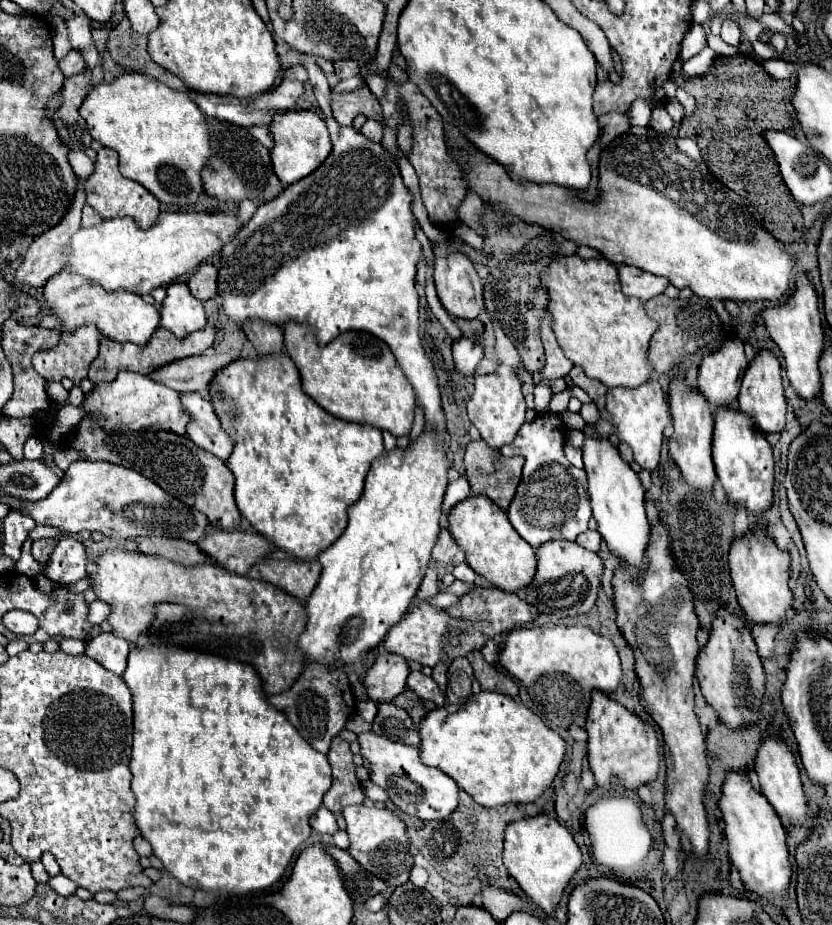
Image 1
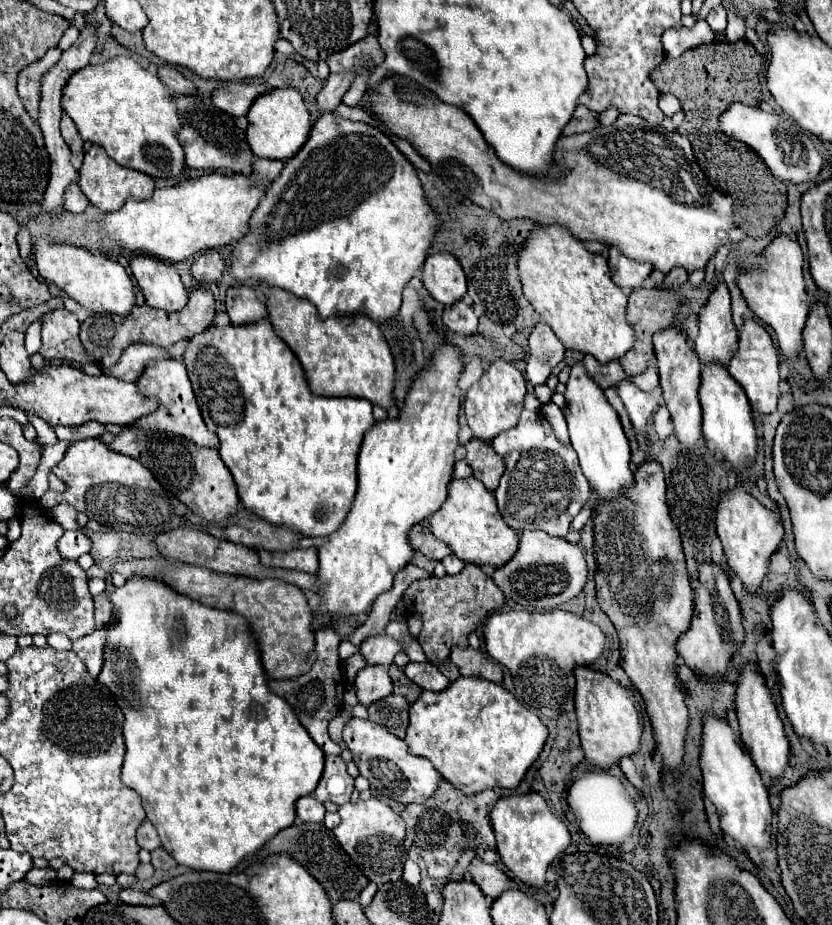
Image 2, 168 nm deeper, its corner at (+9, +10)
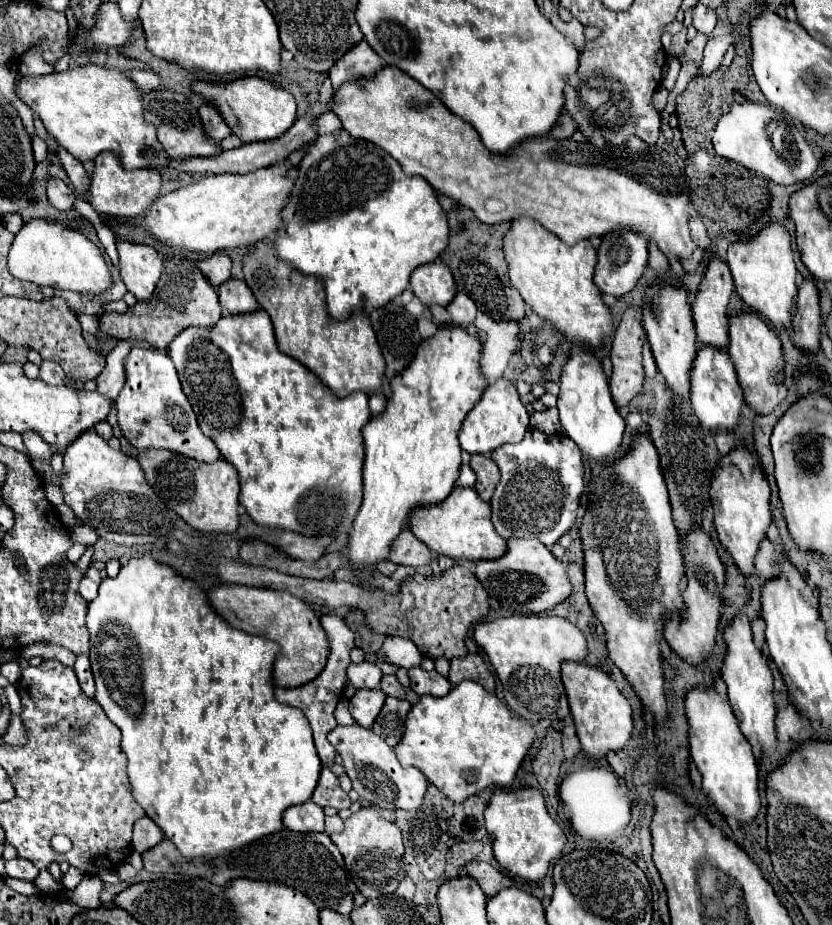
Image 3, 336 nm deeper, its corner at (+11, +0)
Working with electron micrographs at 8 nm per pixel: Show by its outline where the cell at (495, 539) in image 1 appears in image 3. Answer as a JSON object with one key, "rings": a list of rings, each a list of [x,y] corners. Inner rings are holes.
{"rings":[[[453,488],[447,500],[435,506],[425,506],[423,510],[413,510],[409,518],[411,532],[425,542],[431,550],[441,556],[449,556],[453,560],[497,560],[507,552],[507,542],[493,530],[491,524],[491,506],[481,500],[475,488]]]}

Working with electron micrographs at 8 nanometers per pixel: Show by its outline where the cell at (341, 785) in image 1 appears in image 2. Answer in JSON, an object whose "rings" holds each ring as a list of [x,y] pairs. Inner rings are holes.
{"rings":[[[325,756],[325,770],[313,796],[319,802],[331,800],[341,806],[349,802],[351,792],[353,792],[353,778],[347,774],[347,768],[341,756]]]}

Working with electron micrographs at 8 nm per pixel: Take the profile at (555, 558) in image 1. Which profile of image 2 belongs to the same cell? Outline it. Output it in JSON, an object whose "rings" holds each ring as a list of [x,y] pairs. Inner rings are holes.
{"rings":[[[523,530],[519,534],[519,550],[507,564],[503,564],[501,568],[495,568],[491,572],[491,578],[507,598],[511,598],[515,604],[523,606],[525,610],[551,610],[551,608],[575,598],[583,590],[585,580],[587,580],[587,566],[585,566],[581,548],[575,544],[569,544],[565,538],[549,536],[543,530]]]}

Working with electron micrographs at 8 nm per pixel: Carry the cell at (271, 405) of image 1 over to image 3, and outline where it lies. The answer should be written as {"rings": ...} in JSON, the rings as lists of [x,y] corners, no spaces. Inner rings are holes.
{"rings":[[[257,310],[253,314],[241,314],[241,316],[225,316],[221,318],[213,328],[185,328],[171,344],[169,344],[169,356],[179,372],[179,380],[183,384],[183,392],[187,394],[193,412],[197,414],[197,422],[201,432],[211,438],[221,456],[233,464],[239,472],[239,484],[241,484],[241,494],[239,494],[239,504],[247,510],[251,520],[259,526],[269,526],[269,528],[283,528],[291,530],[297,534],[341,534],[349,532],[353,518],[361,506],[363,498],[363,438],[361,438],[361,428],[371,420],[371,412],[367,406],[367,394],[363,392],[353,392],[343,400],[333,398],[331,390],[325,388],[313,372],[309,372],[303,364],[293,360],[291,356],[279,352],[275,334],[273,334],[273,324],[271,318],[265,310]]]}

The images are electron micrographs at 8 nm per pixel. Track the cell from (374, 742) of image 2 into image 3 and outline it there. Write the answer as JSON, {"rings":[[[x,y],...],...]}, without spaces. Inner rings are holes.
{"rings":[[[359,724],[353,726],[337,726],[329,734],[329,742],[335,746],[339,756],[343,758],[343,766],[347,770],[347,776],[353,782],[353,790],[359,792],[361,798],[367,802],[389,808],[389,810],[417,810],[423,802],[425,790],[427,790],[427,778],[417,768],[403,768],[397,762],[397,756],[393,748],[373,734],[369,728],[363,728]]]}

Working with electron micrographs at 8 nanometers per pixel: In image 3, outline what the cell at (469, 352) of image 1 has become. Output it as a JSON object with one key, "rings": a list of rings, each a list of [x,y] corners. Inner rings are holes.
{"rings":[[[457,294],[453,298],[453,302],[447,306],[447,312],[451,316],[451,326],[461,326],[461,328],[473,328],[475,324],[475,304],[469,296],[465,294]]]}

